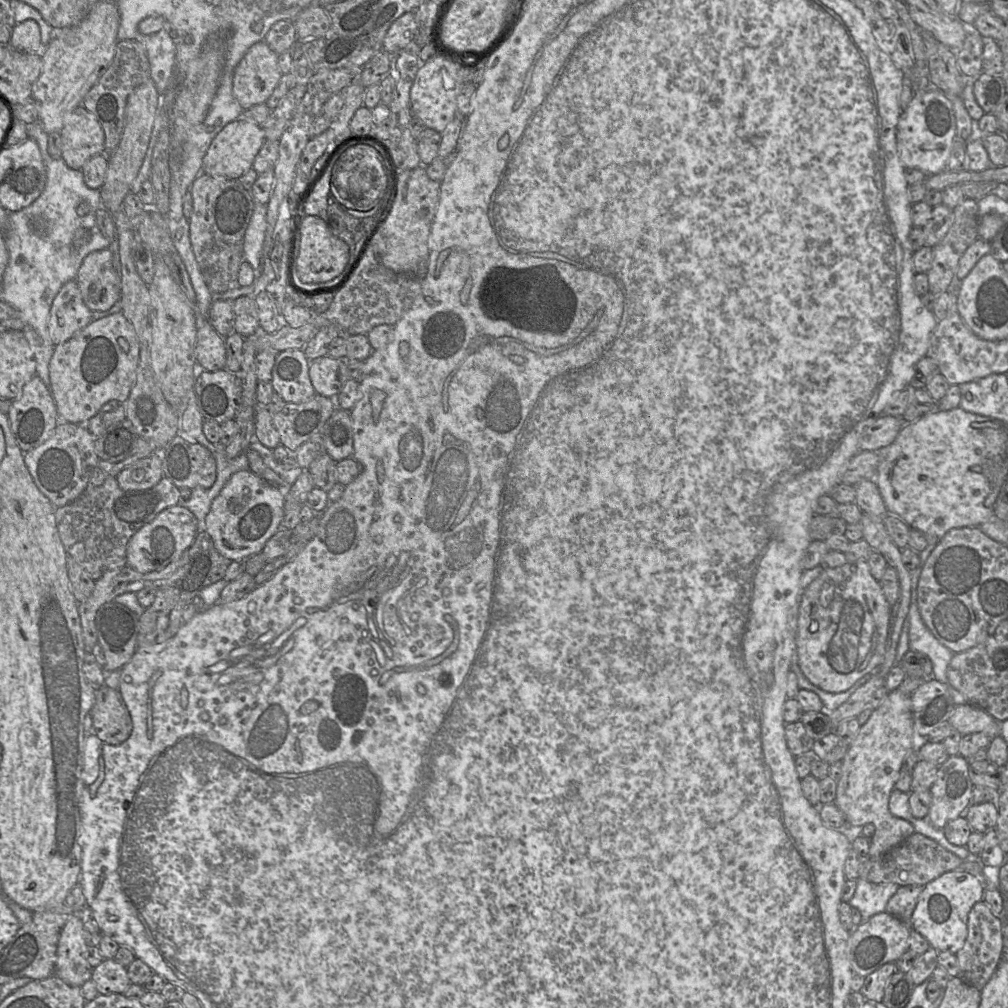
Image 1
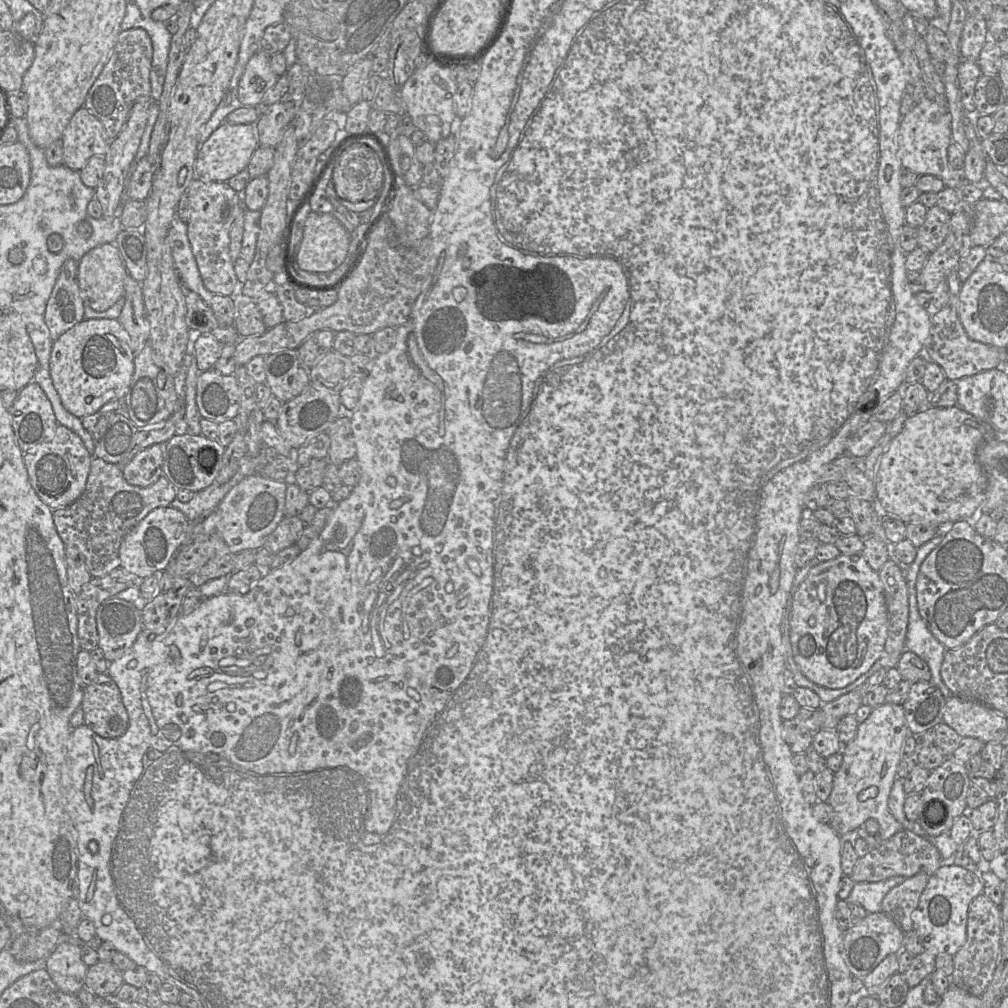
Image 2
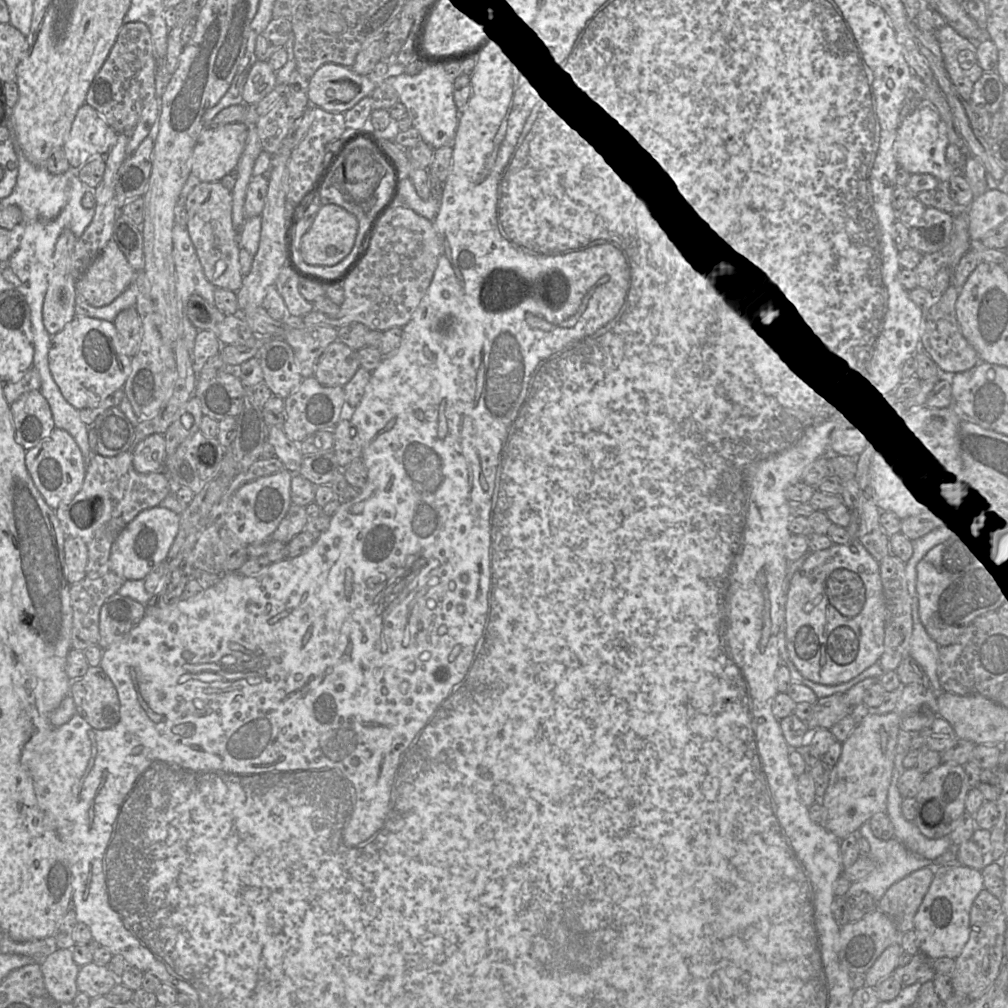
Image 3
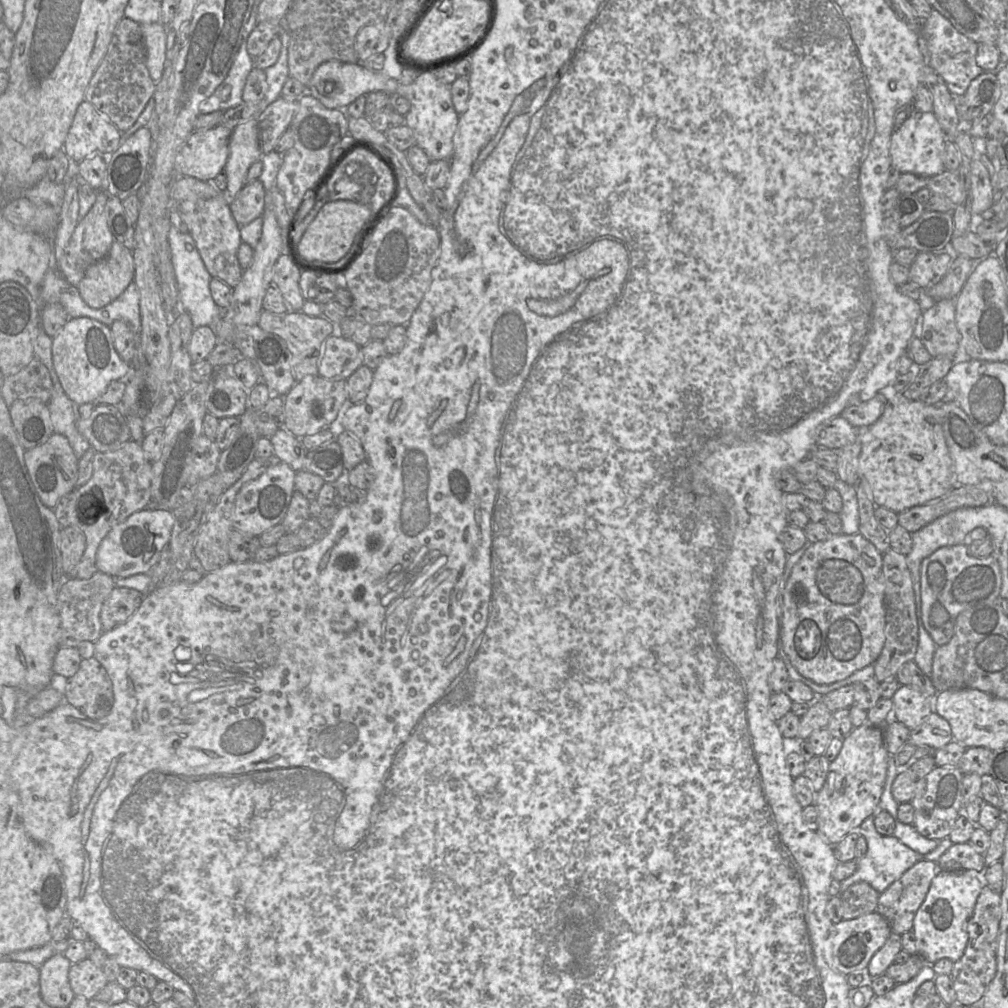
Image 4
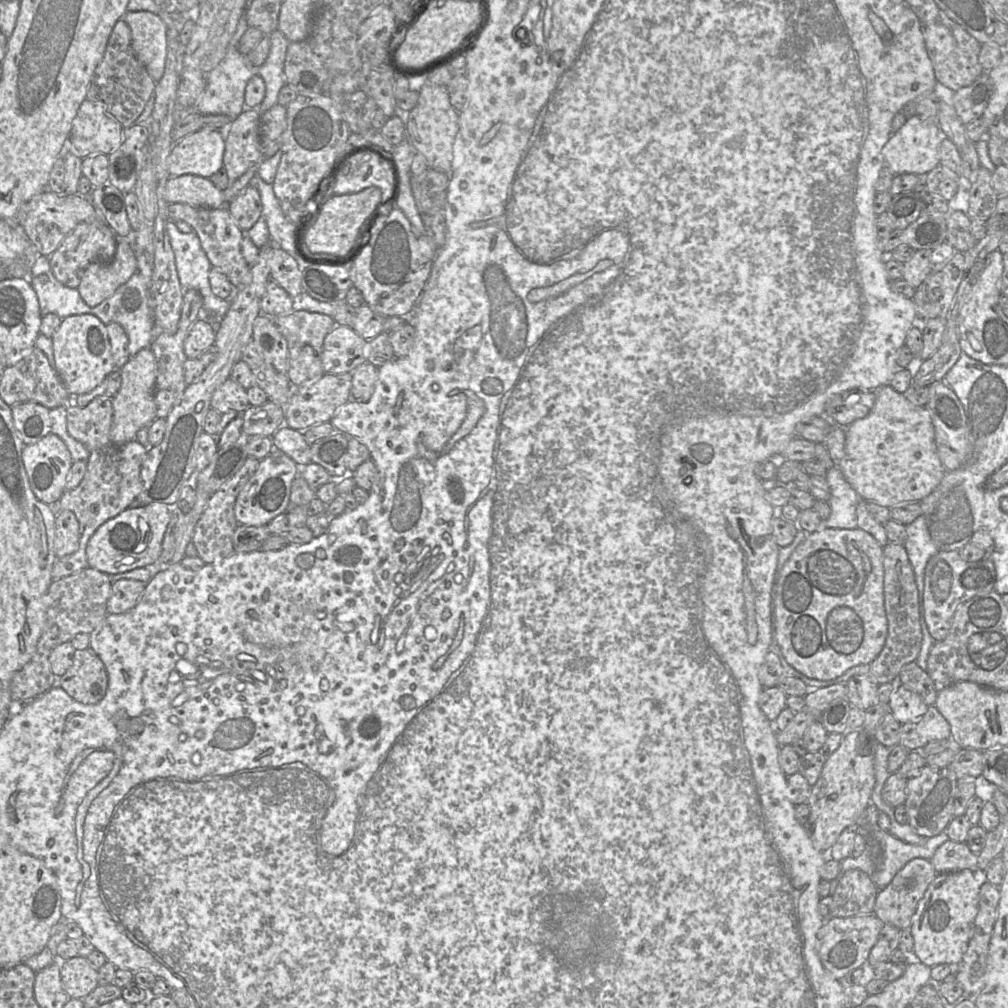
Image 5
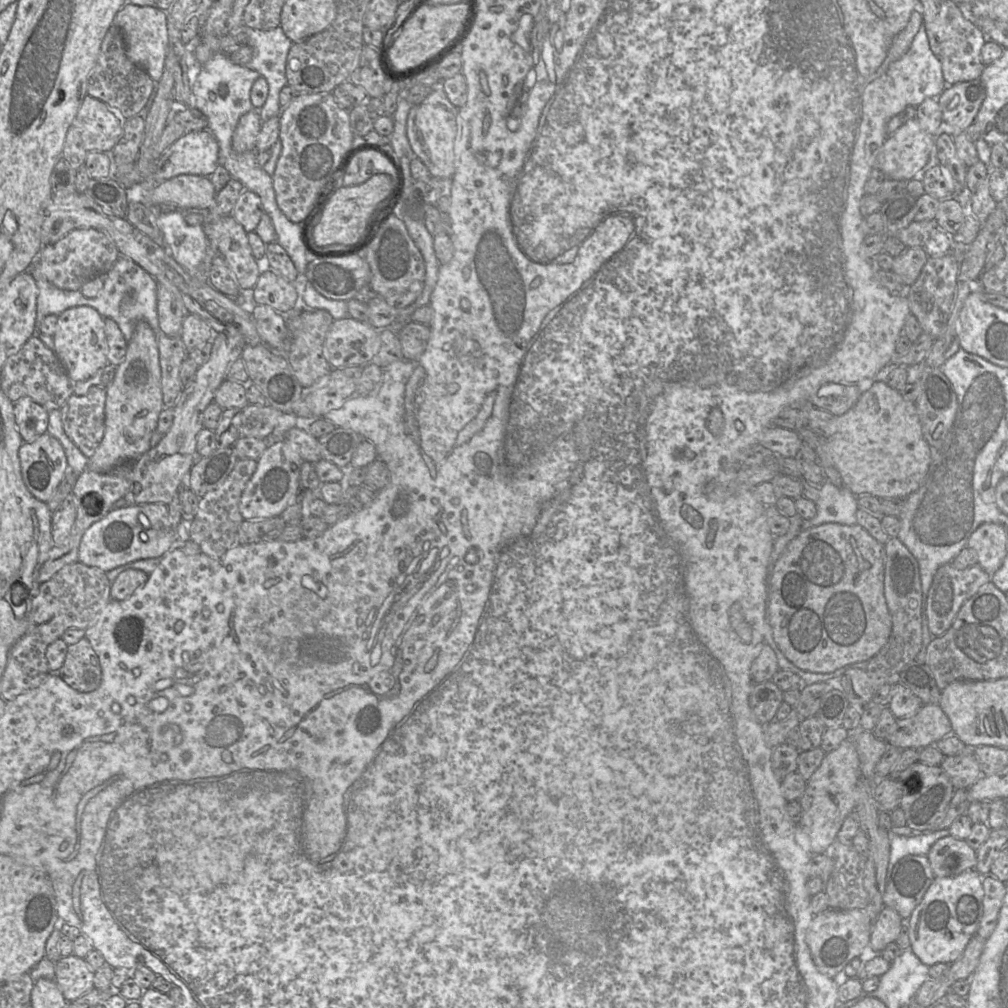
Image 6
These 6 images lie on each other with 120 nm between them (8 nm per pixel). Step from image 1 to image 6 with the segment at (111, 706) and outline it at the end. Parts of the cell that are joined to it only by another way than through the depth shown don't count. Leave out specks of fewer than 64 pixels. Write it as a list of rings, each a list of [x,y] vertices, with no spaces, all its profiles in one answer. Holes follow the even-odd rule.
[[[85,637],[68,646],[63,666],[59,671],[51,673],[80,693],[91,693],[102,682],[100,660]]]

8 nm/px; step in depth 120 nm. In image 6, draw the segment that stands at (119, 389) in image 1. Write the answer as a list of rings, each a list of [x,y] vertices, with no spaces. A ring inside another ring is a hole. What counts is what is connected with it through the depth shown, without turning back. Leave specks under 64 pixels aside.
[[[76,306],[63,311],[58,316],[53,341],[54,352],[74,383],[90,378],[109,364],[104,317],[90,306]]]

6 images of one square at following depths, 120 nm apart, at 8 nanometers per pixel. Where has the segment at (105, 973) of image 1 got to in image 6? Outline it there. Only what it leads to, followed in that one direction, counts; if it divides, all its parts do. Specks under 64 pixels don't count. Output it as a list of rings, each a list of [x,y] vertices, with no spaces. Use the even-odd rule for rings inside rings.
[[[75,955],[55,963],[55,981],[68,1003],[94,989],[94,973],[84,958]]]

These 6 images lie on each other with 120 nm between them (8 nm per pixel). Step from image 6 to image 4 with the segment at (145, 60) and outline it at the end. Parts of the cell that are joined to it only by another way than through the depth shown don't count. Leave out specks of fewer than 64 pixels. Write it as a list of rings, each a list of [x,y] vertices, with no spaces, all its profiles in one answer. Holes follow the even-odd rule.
[[[163,23],[139,24],[147,56],[147,68],[151,79],[159,82],[166,59],[166,26]]]

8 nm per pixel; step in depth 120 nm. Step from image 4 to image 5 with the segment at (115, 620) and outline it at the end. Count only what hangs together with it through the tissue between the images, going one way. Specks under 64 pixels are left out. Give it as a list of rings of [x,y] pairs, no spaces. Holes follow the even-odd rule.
[[[121,579],[112,583],[111,595],[107,602],[109,614],[123,614],[133,609],[141,599],[146,584],[132,579]]]

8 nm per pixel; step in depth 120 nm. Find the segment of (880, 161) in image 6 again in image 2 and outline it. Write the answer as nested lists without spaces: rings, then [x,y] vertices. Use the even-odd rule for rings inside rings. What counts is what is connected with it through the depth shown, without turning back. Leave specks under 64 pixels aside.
[[[925,98],[915,104],[900,120],[898,128],[898,156],[903,168],[917,175],[939,178],[945,187],[957,189],[968,183],[964,170],[954,170],[948,162],[948,146],[952,143],[951,115],[946,106]]]

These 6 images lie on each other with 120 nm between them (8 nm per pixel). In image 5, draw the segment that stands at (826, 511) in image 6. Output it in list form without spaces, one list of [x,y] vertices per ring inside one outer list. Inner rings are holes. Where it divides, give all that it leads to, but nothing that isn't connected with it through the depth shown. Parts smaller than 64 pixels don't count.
[[[838,466],[829,468],[825,478],[830,488],[830,498],[828,503],[831,507],[831,513],[828,519],[821,520],[820,529],[856,528],[856,508],[861,498],[846,480]]]

